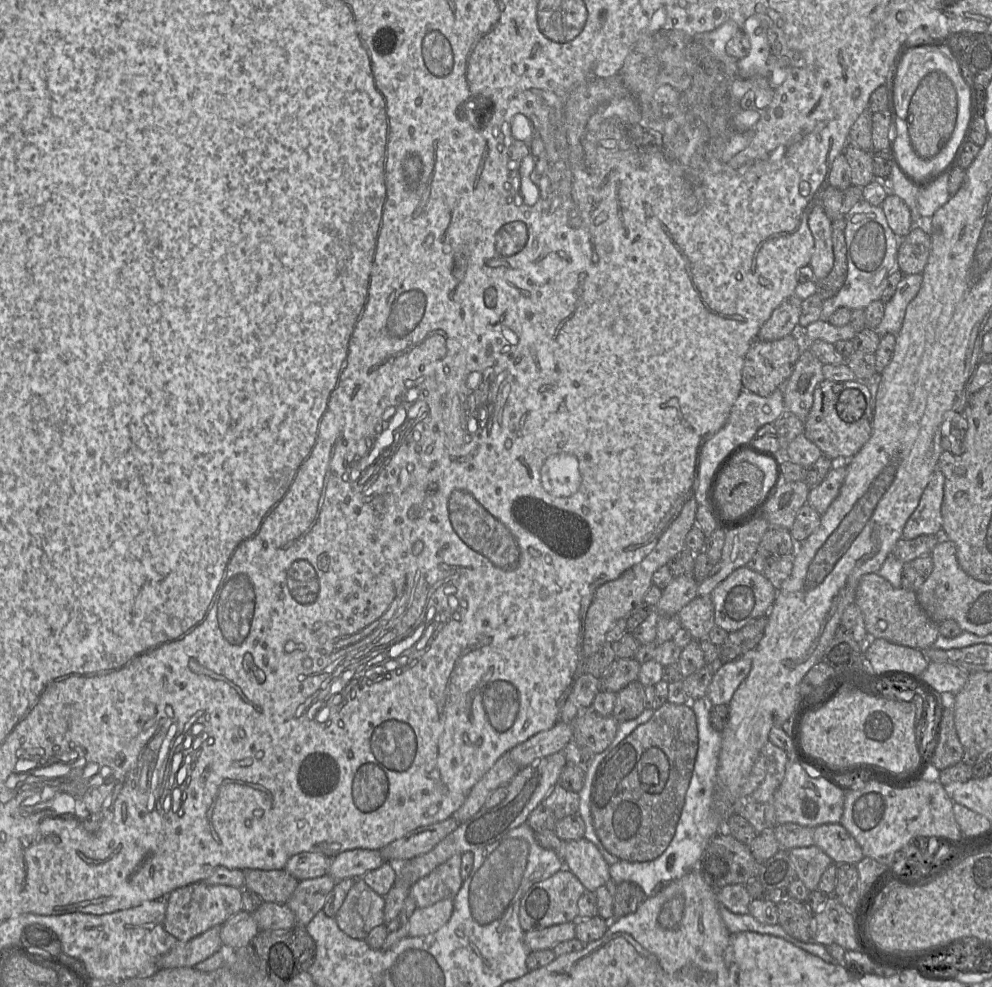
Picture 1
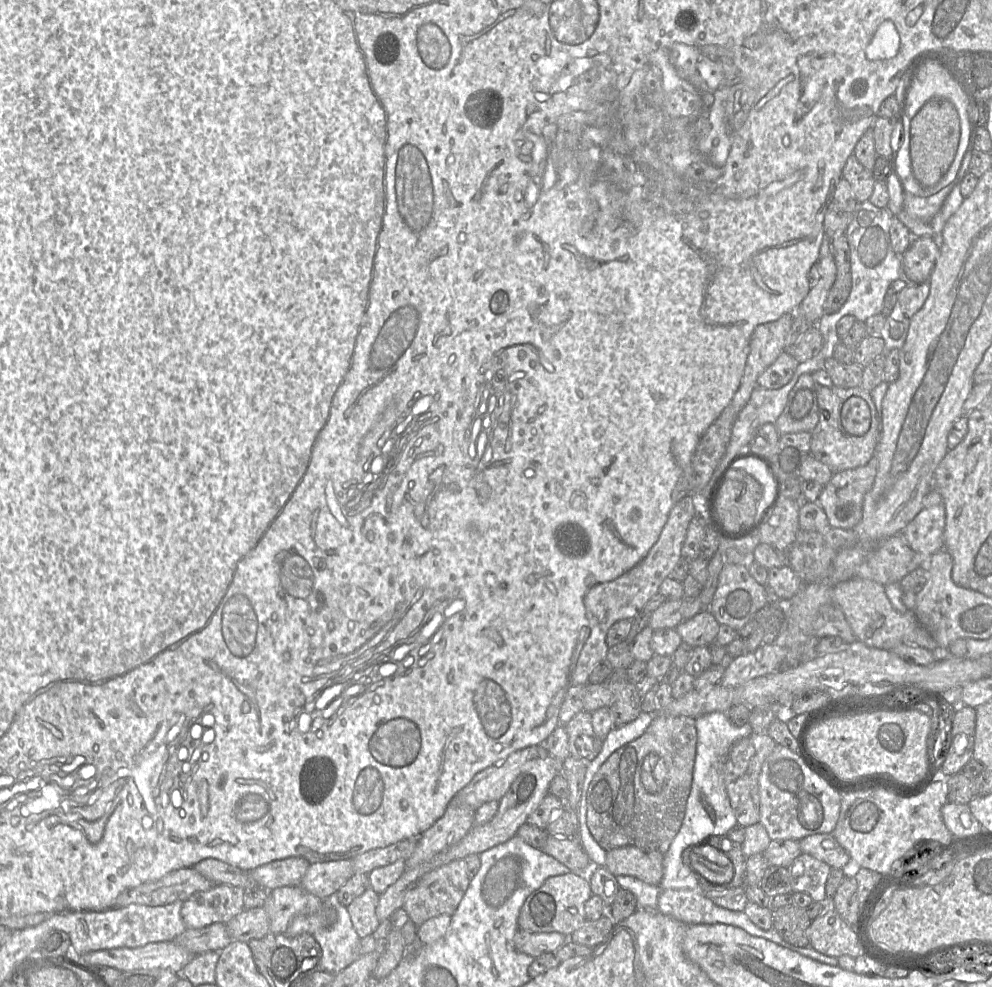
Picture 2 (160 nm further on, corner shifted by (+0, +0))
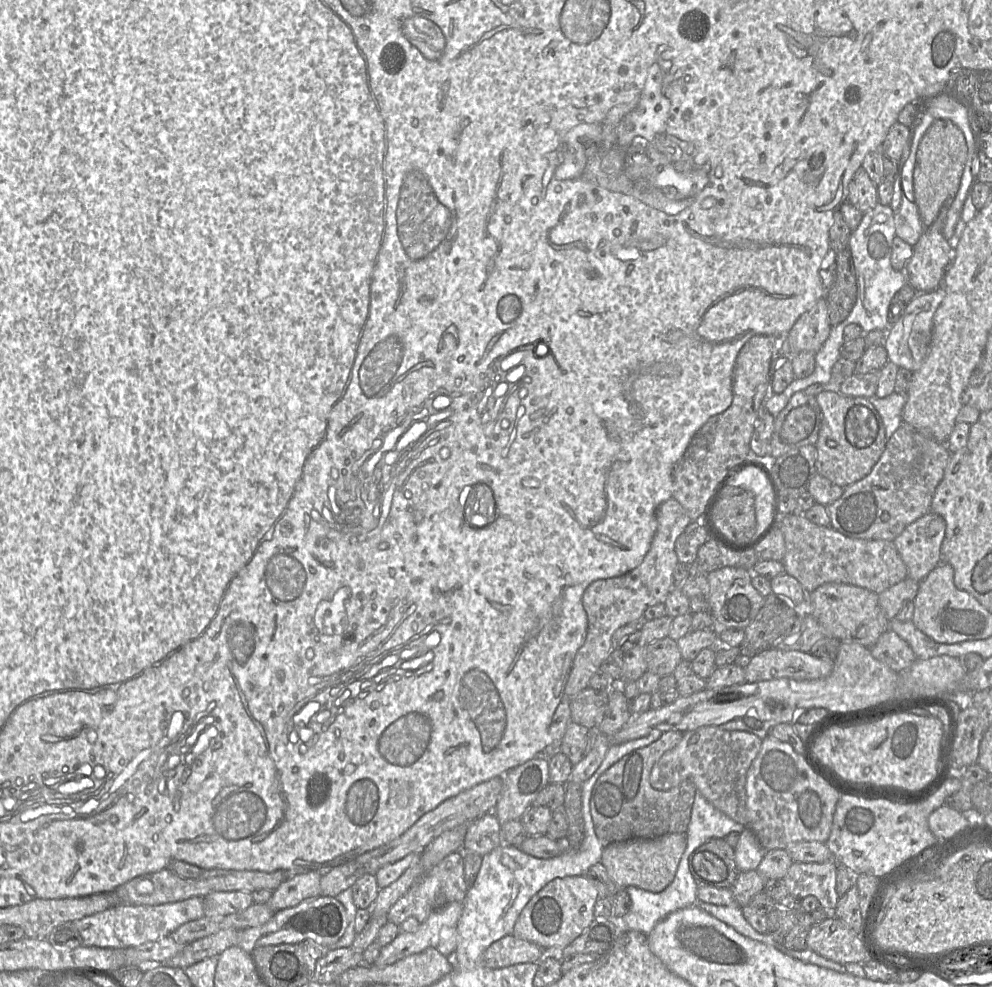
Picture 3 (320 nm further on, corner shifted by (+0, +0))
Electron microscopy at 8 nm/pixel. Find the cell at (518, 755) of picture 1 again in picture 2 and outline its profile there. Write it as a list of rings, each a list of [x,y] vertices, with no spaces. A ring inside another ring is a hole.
[[[529,746],[510,754],[505,760],[496,763],[476,774],[472,780],[455,794],[455,803],[467,804],[475,811],[489,801],[500,801],[512,783],[519,776],[523,766],[530,760],[548,755],[544,746]]]

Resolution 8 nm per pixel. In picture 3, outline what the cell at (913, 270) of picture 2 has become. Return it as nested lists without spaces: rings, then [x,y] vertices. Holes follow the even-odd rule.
[[[947,119],[935,120],[919,144],[913,188],[923,232],[904,269],[907,283],[917,293],[931,292],[942,286],[945,272],[953,260],[953,243],[944,237],[943,229],[948,210],[959,190],[966,155],[963,133]]]

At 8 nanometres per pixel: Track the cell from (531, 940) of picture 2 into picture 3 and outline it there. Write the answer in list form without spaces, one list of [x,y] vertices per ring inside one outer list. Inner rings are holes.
[[[511,934],[492,943],[486,949],[483,965],[493,969],[505,968],[521,963],[539,962],[544,955],[545,949]]]

